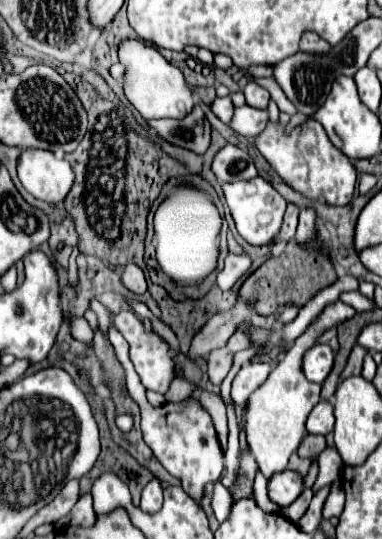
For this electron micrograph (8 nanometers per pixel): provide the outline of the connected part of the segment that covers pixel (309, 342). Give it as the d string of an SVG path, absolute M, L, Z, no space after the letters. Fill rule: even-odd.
M341 301L329 303L319 313L319 317L307 327L307 331L301 337L297 337L293 347L277 363L277 367L267 377L267 381L255 393L249 395L249 399L245 403L245 435L247 435L247 445L251 449L251 455L255 457L259 471L265 477L271 477L273 473L287 469L287 461L289 461L291 453L297 451L301 439L307 435L307 431L305 431L307 415L319 403L321 385L305 379L305 375L301 371L303 353L317 343L321 333L325 333L327 329L331 329L333 325L337 325L345 319L351 319L355 313L357 311L351 305L345 305Z

